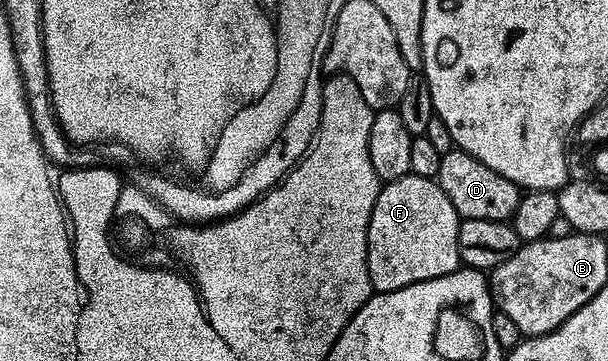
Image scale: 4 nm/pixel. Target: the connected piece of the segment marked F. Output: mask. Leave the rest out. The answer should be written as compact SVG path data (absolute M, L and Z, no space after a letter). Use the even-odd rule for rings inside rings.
M409 172L405 177L384 182L367 231L367 267L374 290L395 291L457 270L461 265L457 242L461 222L455 207L451 207L451 199L434 178Z

